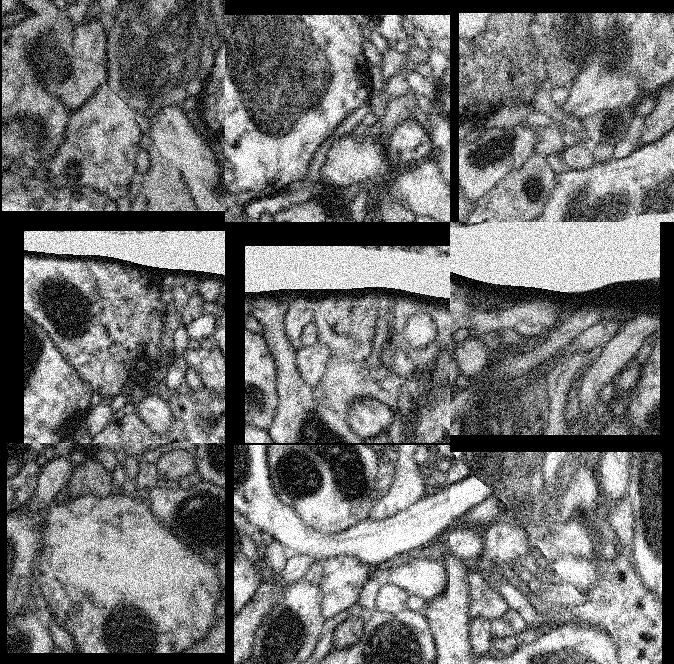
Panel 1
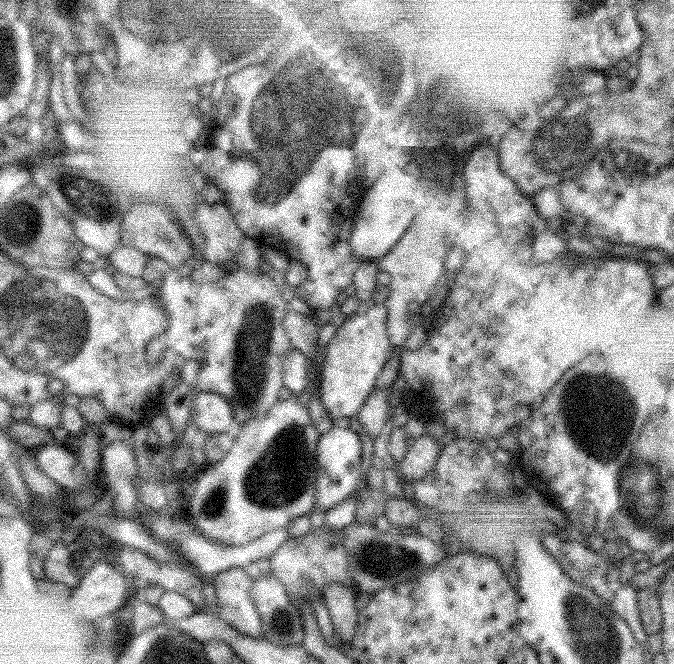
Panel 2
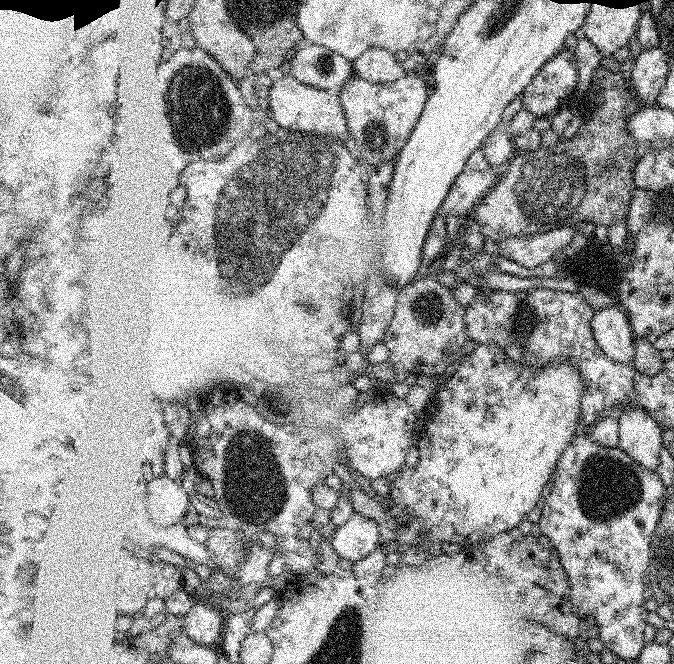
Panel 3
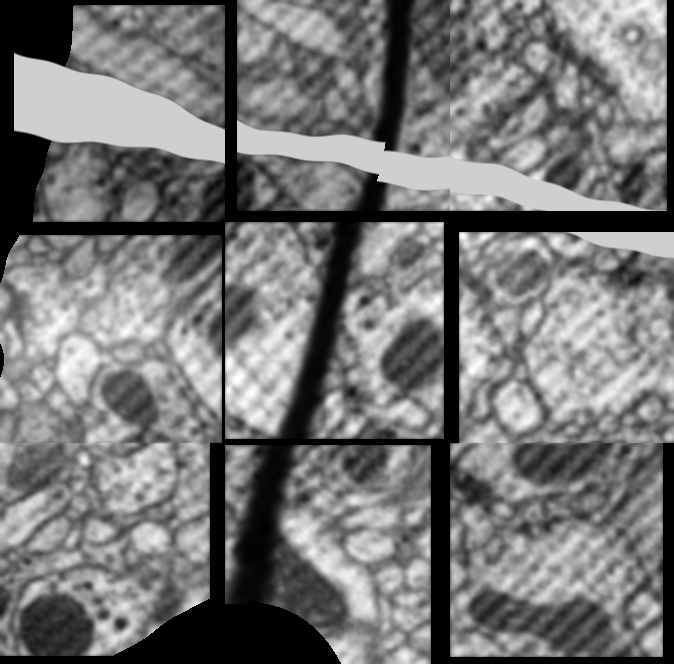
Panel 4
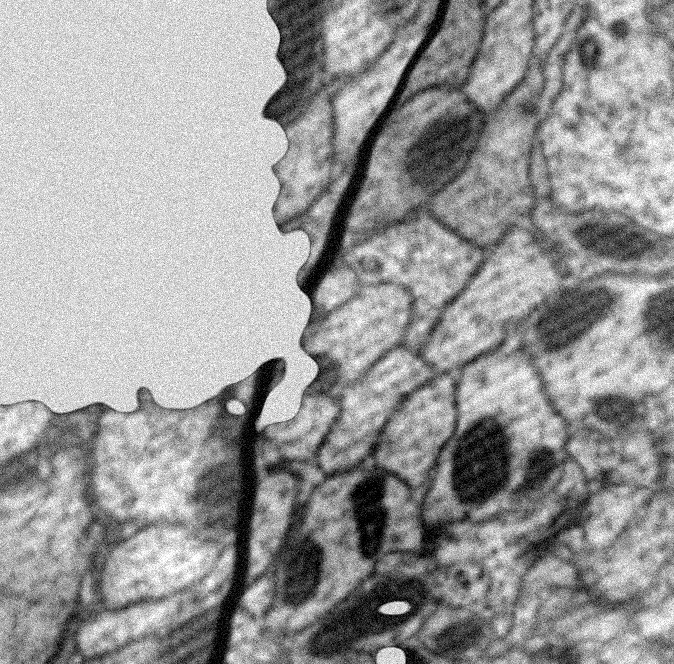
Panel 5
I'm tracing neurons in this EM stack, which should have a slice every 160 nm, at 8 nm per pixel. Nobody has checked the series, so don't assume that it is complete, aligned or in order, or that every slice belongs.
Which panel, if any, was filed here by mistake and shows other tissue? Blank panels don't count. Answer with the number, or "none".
5

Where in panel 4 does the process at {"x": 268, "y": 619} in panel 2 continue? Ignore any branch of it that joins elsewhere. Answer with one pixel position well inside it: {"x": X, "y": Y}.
{"x": 366, "y": 546}

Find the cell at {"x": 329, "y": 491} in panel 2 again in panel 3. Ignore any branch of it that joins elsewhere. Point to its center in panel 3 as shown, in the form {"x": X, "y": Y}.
{"x": 359, "y": 537}

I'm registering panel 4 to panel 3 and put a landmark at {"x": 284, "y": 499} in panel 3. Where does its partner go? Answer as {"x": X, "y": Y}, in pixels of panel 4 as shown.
{"x": 388, "y": 365}

